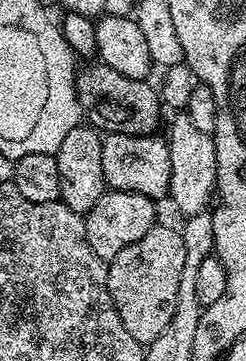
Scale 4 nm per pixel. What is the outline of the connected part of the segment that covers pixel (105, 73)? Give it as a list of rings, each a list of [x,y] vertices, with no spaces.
[[[96,61],[93,67],[88,67],[76,76],[76,96],[80,98],[80,110],[86,116],[89,124],[95,125],[101,132],[113,135],[150,135],[157,130],[160,123],[160,111],[162,112],[162,100],[160,92],[151,82],[134,77],[122,77],[114,69],[106,64]]]

